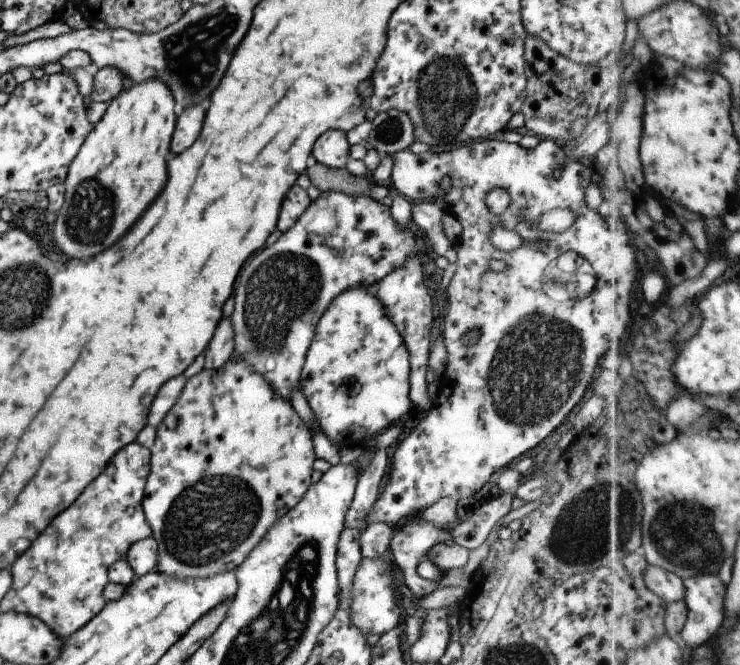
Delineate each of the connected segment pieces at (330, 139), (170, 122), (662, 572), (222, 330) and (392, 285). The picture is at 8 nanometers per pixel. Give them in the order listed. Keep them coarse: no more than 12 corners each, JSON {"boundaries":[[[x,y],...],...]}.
{"boundaries":[[[330,129],[314,144],[311,161],[346,168],[350,147],[345,132]],[[150,78],[110,101],[70,163],[52,230],[110,248],[166,184],[176,102]],[[650,565],[646,582],[668,603],[686,602],[678,573]],[[222,318],[202,354],[218,370],[234,352],[232,322]],[[418,255],[372,288],[401,332],[411,364],[409,397],[432,410],[432,298]]]}

